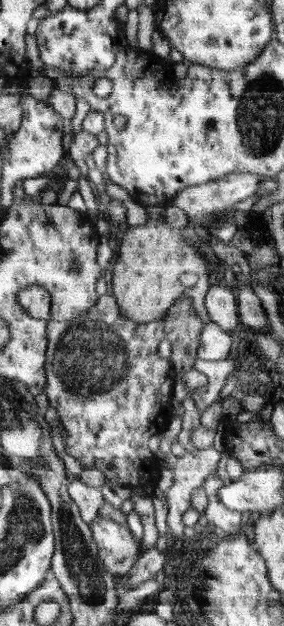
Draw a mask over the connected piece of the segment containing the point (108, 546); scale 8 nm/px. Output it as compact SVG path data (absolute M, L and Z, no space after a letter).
M98 516L90 524L106 570L114 577L128 575L143 553L136 536L129 527L110 521L108 517Z

